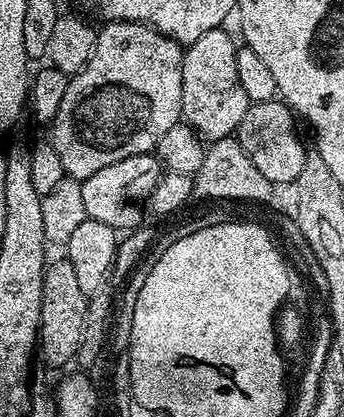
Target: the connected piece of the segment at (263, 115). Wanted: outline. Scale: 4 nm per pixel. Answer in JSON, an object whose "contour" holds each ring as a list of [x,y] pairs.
{"contour":[[[275,99],[251,103],[238,125],[237,141],[244,147],[248,159],[256,163],[260,175],[264,175],[264,179],[271,181],[275,187],[293,186],[300,171],[304,171],[304,159],[308,149],[307,146],[302,146],[294,121],[296,122],[296,117],[290,106],[281,99]]]}

